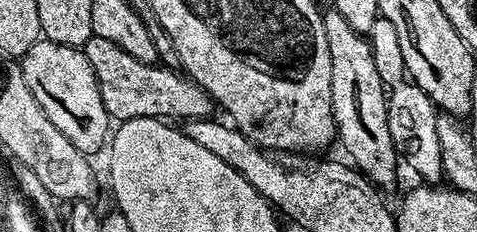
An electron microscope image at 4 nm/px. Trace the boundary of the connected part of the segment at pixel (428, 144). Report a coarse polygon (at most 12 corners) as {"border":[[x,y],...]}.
{"border":[[396,29],[368,32],[387,88],[388,131],[409,167],[443,180],[439,112],[411,83]]}

